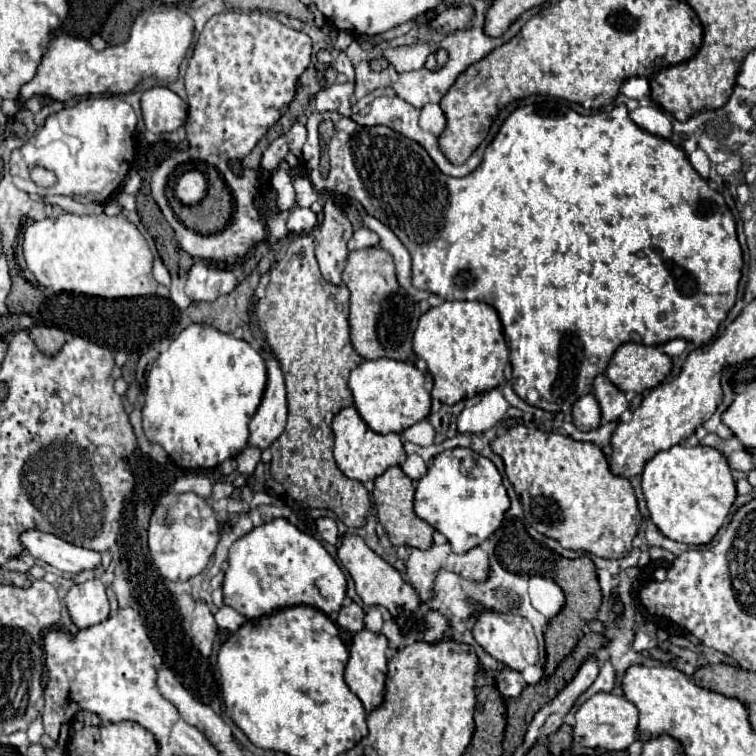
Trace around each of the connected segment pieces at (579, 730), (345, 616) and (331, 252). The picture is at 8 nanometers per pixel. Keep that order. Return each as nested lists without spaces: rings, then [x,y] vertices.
[[[594,694],[588,698],[576,712],[574,724],[574,742],[584,748],[604,748],[604,750],[626,750],[636,740],[638,726],[638,710],[624,696],[614,694]]]
[[[348,600],[338,614],[338,624],[348,632],[360,632],[364,628],[364,610],[356,602]]]
[[[328,196],[324,204],[324,220],[318,226],[320,238],[316,244],[316,260],[320,264],[320,272],[328,284],[338,286],[342,280],[342,270],[346,264],[346,242],[352,236],[352,224],[346,214],[334,204]]]

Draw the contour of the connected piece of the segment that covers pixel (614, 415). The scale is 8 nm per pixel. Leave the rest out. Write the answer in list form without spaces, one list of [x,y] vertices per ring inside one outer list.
[[[604,374],[596,376],[594,380],[594,396],[602,410],[602,422],[616,422],[620,420],[622,412],[628,410],[628,400],[624,392],[620,392]]]

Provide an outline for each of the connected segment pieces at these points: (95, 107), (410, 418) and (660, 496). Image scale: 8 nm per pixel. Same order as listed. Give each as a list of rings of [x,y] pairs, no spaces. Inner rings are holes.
[[[118,96],[84,98],[76,106],[62,108],[60,112],[48,116],[38,132],[22,148],[12,152],[12,180],[20,190],[32,196],[62,194],[80,204],[104,204],[122,188],[124,176],[130,170],[130,162],[134,158],[134,132],[136,114],[128,102]],[[36,166],[52,170],[58,178],[56,186],[38,188],[30,178],[30,170]]]
[[[390,358],[360,362],[360,366],[352,370],[348,380],[360,418],[378,434],[400,434],[404,428],[410,428],[412,424],[424,420],[430,412],[432,384],[432,376],[428,372],[416,370],[412,362],[400,362]]]
[[[672,446],[650,458],[642,472],[642,492],[650,520],[670,540],[702,546],[708,544],[724,524],[736,498],[734,478],[724,454],[710,446]]]

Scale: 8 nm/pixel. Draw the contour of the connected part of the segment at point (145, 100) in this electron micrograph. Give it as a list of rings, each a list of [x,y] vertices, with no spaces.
[[[156,86],[142,94],[142,118],[150,132],[174,132],[186,122],[188,106],[170,88]]]

